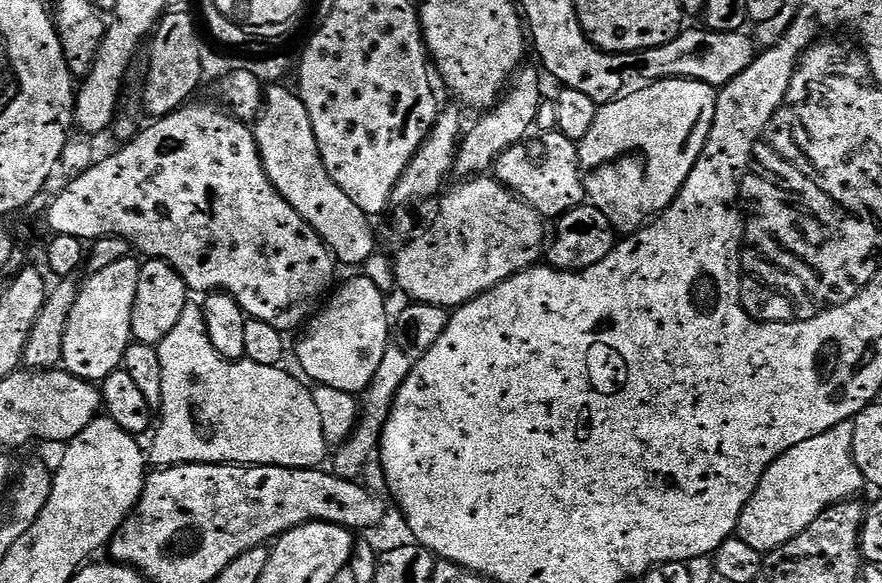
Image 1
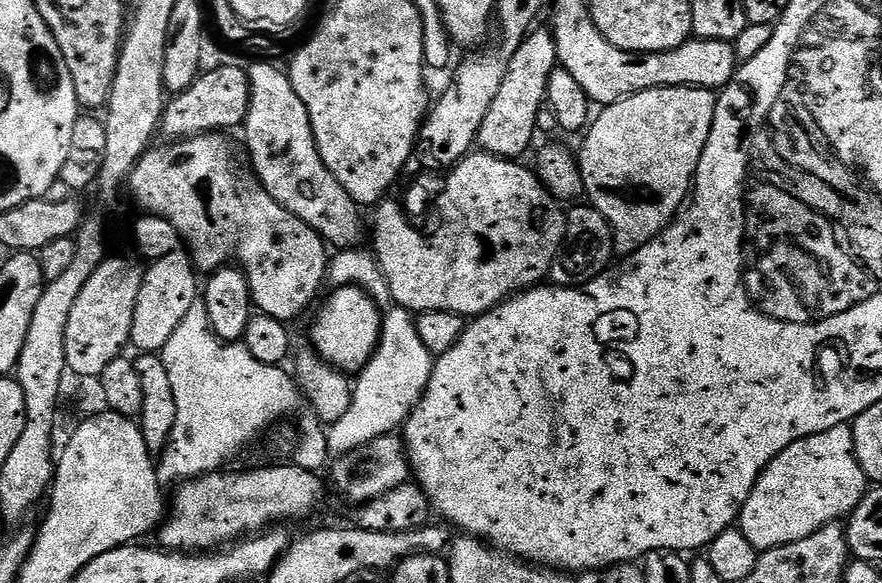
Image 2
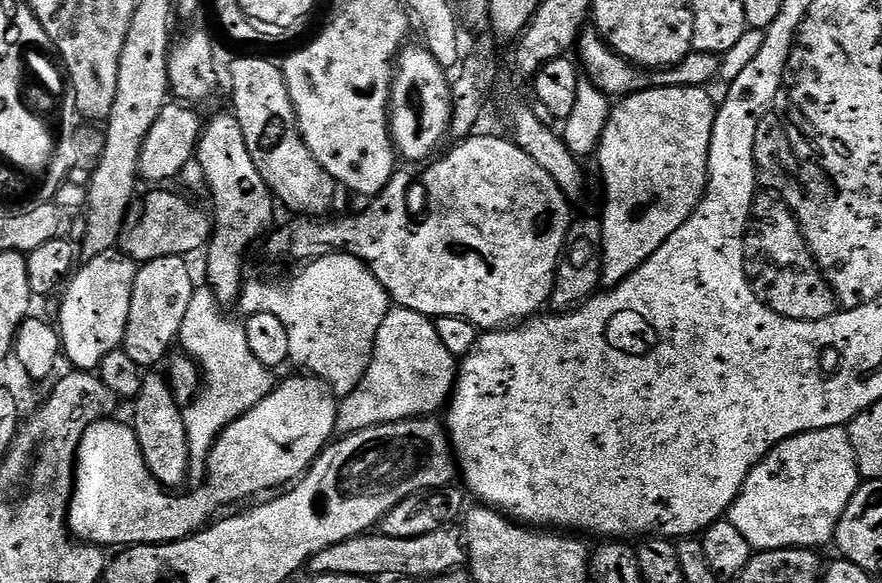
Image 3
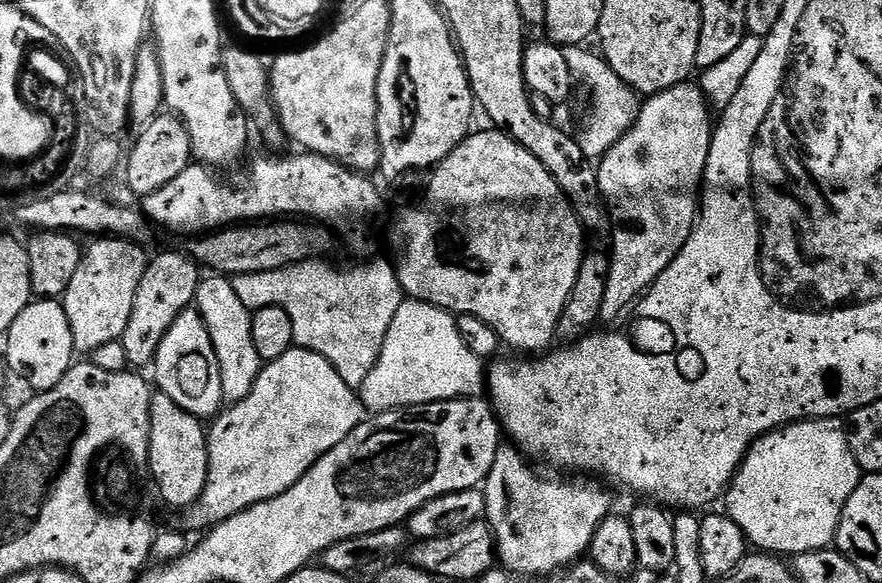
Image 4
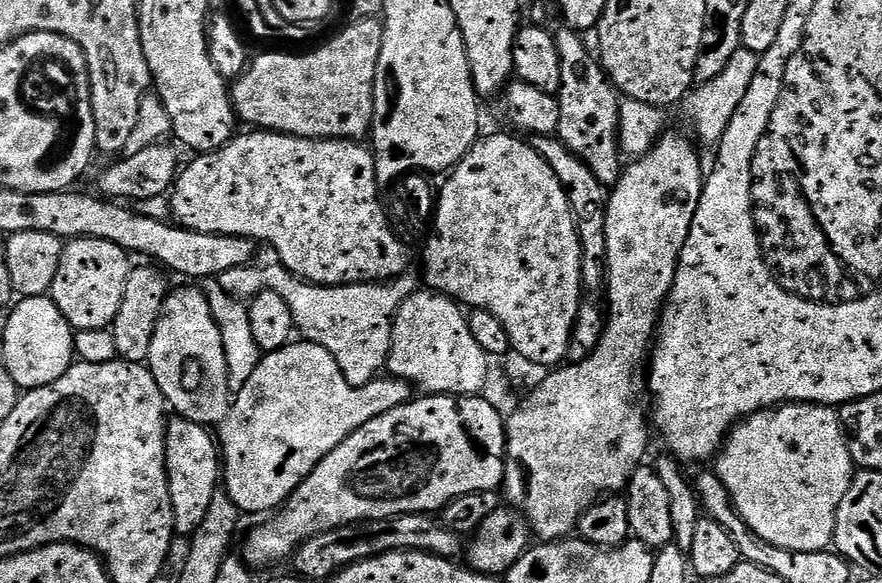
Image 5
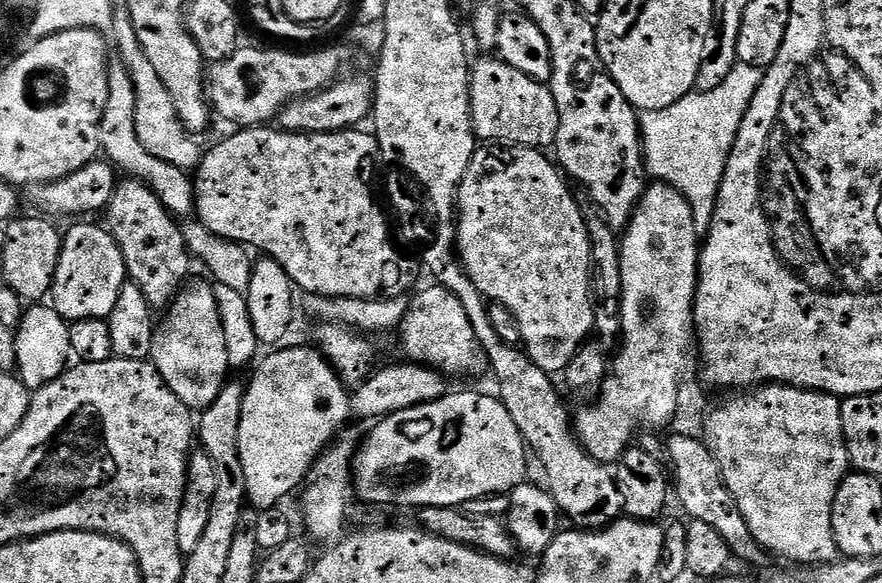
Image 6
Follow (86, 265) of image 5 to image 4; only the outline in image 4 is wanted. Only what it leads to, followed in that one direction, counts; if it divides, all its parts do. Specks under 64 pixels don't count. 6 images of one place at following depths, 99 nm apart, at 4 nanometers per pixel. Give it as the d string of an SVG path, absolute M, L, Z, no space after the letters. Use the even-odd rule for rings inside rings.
M96 238L89 248L83 249L78 268L64 290L62 305L66 318L69 319L70 330L73 332L73 346L77 353L90 354L98 350L98 346L106 346L106 342L120 340L126 330L126 322L130 322L130 310L134 310L134 294L138 282L146 270L150 256L144 253L139 243L123 238Z

